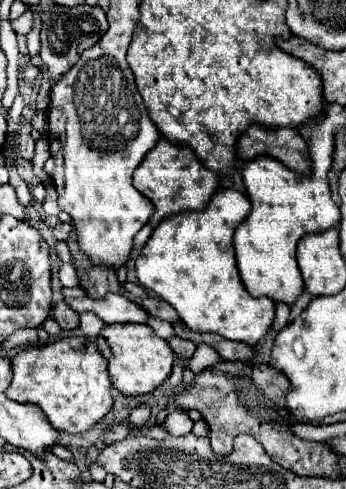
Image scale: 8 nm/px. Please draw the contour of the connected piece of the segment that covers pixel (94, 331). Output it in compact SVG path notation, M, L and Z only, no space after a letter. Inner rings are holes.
M83 312L81 314L81 326L79 328L85 334L85 338L95 338L105 328L105 324L93 312Z

